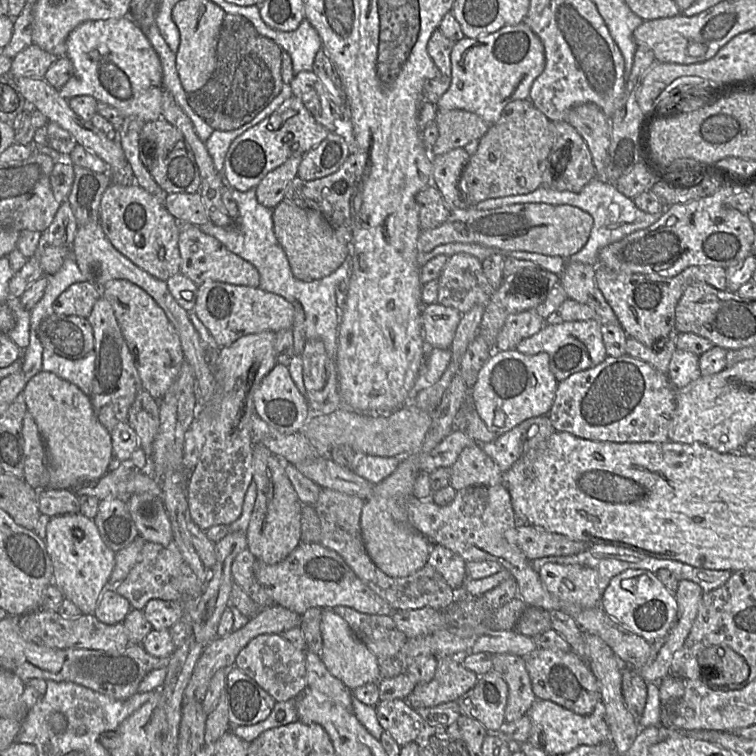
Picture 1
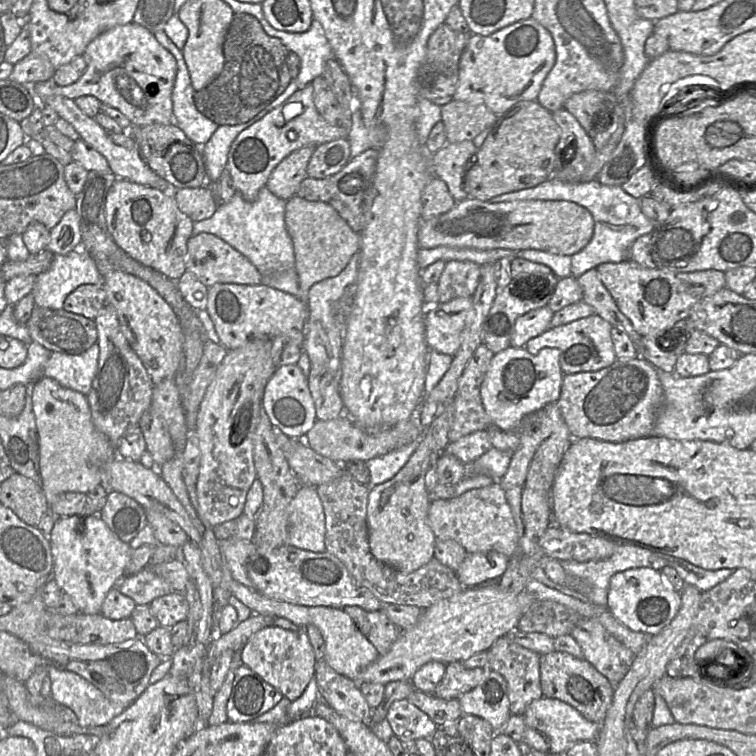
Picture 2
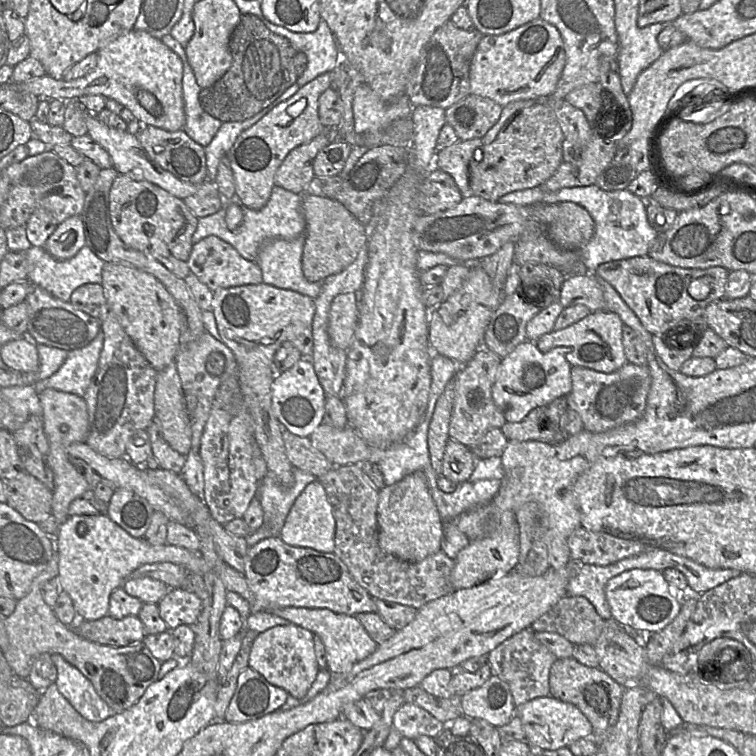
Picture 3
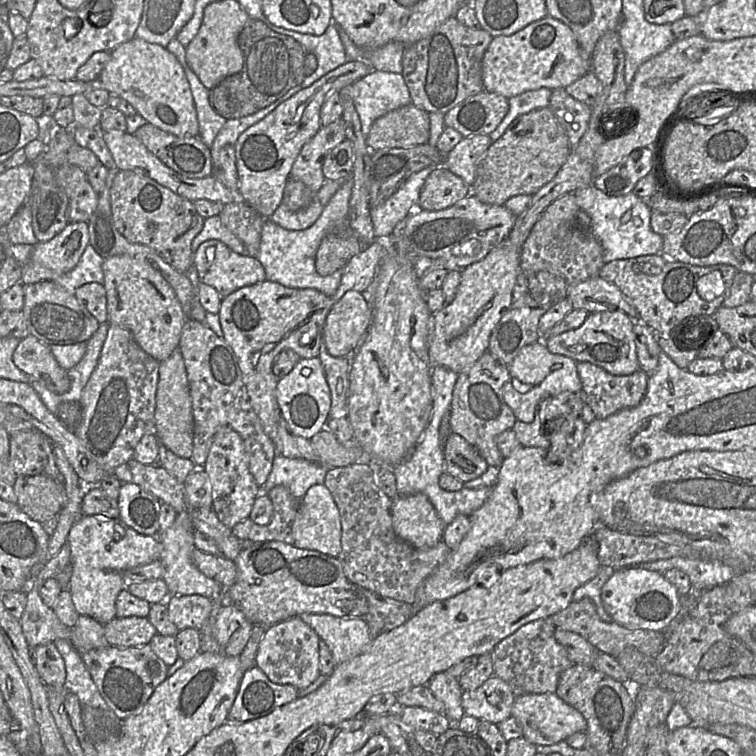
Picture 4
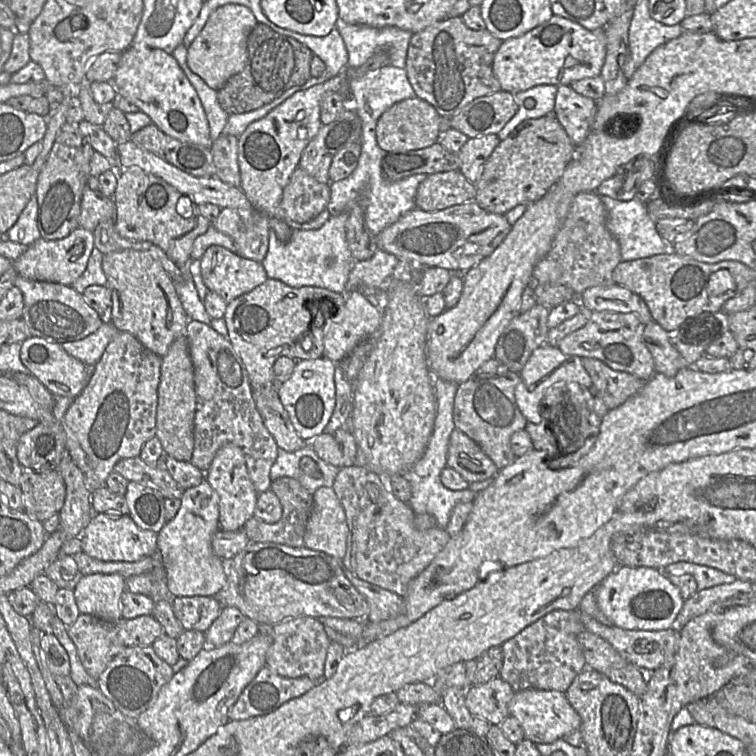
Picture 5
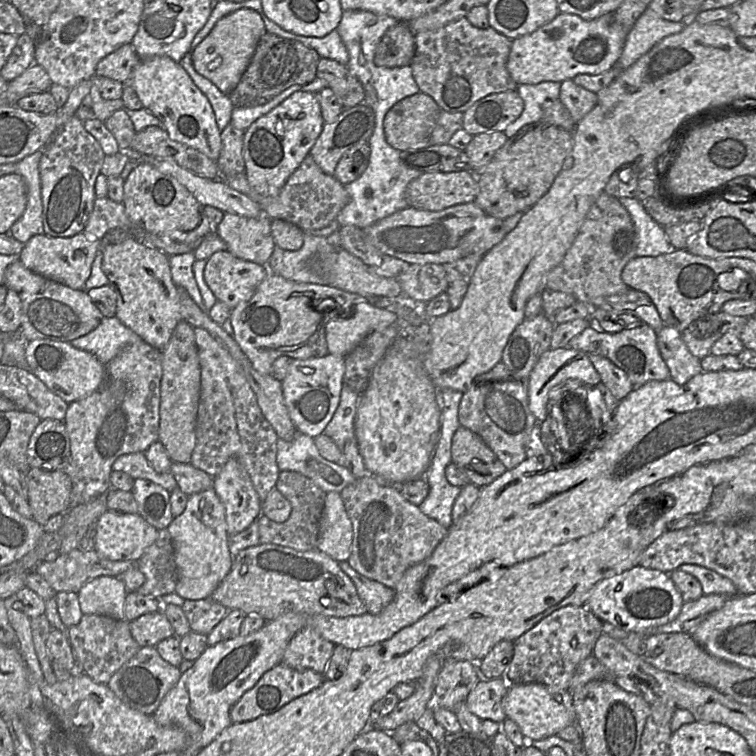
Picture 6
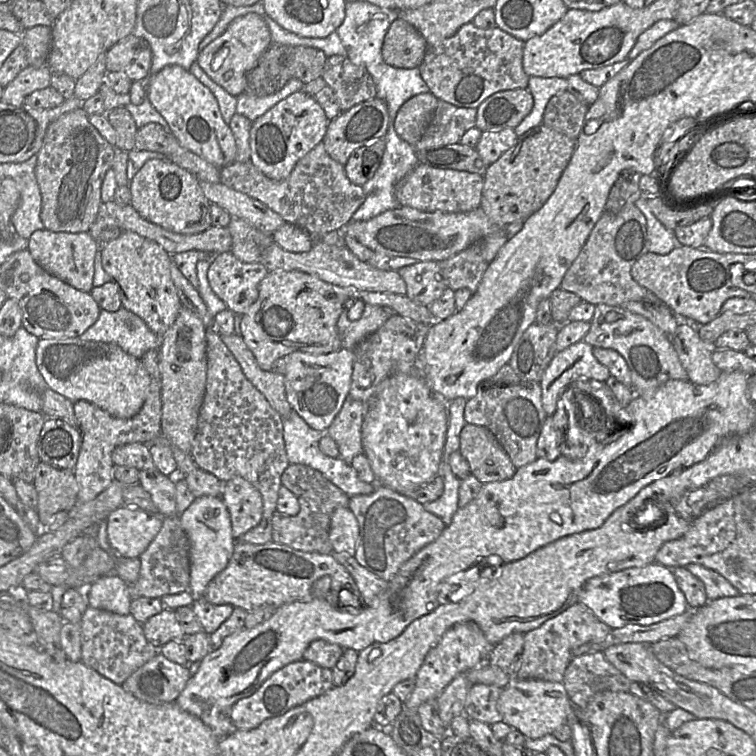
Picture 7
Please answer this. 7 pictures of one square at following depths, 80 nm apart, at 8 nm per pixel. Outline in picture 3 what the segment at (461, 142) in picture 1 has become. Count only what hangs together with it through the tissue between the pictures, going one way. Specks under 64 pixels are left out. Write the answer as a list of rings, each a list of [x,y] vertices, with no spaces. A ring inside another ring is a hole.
[[[470,94],[445,109],[445,120],[455,130],[459,140],[482,138],[487,131],[498,121],[503,107],[493,100]]]

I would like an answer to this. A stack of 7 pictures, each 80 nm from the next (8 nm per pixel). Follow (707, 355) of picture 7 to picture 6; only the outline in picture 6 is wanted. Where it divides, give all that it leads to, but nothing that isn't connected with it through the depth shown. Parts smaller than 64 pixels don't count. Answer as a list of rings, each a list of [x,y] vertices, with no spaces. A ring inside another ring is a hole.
[[[663,326],[657,331],[657,346],[665,361],[670,379],[682,385],[693,376],[703,372],[701,359],[691,354],[679,330]]]

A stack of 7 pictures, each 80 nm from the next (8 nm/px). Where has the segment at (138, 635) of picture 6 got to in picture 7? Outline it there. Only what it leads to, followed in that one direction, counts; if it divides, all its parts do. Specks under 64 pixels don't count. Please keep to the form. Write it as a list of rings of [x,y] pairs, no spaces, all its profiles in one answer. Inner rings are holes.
[[[163,609],[150,617],[142,628],[147,641],[156,647],[162,647],[170,641],[183,641],[186,636],[176,618],[175,610],[171,609]]]

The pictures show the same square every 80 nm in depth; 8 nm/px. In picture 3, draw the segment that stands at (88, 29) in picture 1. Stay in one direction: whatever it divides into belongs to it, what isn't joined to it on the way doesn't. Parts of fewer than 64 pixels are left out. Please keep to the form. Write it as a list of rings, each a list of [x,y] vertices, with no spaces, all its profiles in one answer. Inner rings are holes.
[[[132,29],[97,51],[97,65],[87,75],[66,81],[52,76],[16,82],[17,87],[40,99],[78,99],[85,95],[103,95],[128,108],[143,126],[166,131],[183,130],[183,65],[179,56],[162,41],[143,30]]]

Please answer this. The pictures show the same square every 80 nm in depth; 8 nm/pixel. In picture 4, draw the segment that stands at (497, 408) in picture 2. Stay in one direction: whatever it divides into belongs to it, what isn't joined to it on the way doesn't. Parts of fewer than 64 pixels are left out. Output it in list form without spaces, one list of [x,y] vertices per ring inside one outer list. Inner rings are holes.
[[[542,339],[525,346],[508,365],[510,378],[503,387],[503,398],[517,420],[531,423],[537,405],[543,399],[565,391],[581,392],[582,384],[577,372],[577,362],[567,356],[550,352]]]

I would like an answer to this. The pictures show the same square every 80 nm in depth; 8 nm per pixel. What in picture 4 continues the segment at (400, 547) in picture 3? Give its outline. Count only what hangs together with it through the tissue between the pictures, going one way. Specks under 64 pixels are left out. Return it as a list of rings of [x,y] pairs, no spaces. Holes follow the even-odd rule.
[[[422,493],[398,495],[391,516],[396,535],[415,548],[430,548],[442,540],[446,525]]]

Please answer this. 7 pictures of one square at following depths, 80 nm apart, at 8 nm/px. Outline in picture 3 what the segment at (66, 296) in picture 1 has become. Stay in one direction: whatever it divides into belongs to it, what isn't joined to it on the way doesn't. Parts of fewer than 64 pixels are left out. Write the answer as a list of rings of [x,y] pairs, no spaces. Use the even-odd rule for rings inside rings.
[[[85,284],[76,288],[69,299],[74,308],[103,321],[108,314],[105,292],[101,284]]]

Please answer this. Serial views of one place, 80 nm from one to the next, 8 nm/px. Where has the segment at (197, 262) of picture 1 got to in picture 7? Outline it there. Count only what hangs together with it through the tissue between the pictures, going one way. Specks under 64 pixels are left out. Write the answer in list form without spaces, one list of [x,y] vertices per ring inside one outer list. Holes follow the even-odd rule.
[[[223,252],[211,261],[207,278],[227,308],[243,315],[257,300],[260,284],[268,273],[262,263],[243,262],[231,252]]]

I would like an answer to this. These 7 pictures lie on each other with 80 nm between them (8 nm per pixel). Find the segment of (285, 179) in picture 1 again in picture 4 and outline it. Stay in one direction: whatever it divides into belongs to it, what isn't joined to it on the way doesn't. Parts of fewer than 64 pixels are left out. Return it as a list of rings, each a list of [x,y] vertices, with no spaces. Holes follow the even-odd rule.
[[[342,117],[322,126],[302,147],[293,163],[289,179],[302,181],[316,193],[326,181],[322,168],[325,157],[346,139],[346,124]]]

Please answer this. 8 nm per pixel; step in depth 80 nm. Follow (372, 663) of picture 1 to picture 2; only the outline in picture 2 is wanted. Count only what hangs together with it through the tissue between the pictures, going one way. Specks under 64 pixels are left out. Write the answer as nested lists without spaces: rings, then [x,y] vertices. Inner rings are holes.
[[[234,579],[230,583],[230,591],[245,606],[251,609],[253,614],[285,618],[300,629],[305,629],[308,625],[316,626],[320,630],[325,642],[324,661],[338,674],[353,681],[379,657],[379,653],[374,645],[362,634],[353,619],[342,609],[326,606],[301,606],[275,600]]]

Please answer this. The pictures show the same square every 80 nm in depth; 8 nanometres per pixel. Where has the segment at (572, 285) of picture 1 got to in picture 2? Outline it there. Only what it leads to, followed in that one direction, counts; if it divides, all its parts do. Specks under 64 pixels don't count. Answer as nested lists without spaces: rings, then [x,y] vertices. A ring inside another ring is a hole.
[[[590,269],[577,277],[583,290],[582,301],[593,307],[595,313],[612,326],[622,328],[639,350],[642,337],[634,330],[630,320],[619,310],[612,295],[601,282],[597,270]]]

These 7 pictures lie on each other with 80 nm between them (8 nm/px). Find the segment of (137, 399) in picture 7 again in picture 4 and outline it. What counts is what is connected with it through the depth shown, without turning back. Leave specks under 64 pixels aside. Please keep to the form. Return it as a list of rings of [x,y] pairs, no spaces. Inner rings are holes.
[[[28,335],[21,339],[12,359],[21,371],[44,384],[48,390],[56,394],[69,390],[68,370],[58,364],[50,347],[37,338]]]

